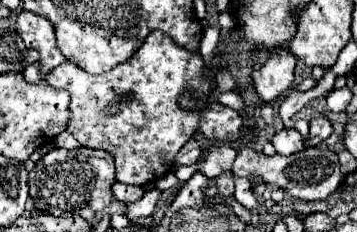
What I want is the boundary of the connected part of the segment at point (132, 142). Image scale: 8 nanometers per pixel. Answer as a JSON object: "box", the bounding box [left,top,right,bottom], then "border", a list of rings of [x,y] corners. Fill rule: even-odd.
{"box":[49,31,231,185],"border":[[[153,31],[145,37],[143,45],[129,57],[125,63],[113,67],[107,73],[91,75],[77,67],[75,63],[61,63],[55,67],[49,75],[49,85],[57,89],[65,89],[71,95],[71,119],[67,131],[85,147],[103,149],[109,151],[115,157],[117,165],[117,181],[125,185],[145,185],[149,181],[155,181],[169,171],[173,171],[173,161],[177,151],[187,143],[187,139],[199,129],[201,113],[203,109],[183,109],[179,99],[181,95],[189,93],[197,103],[207,103],[207,97],[211,89],[215,87],[217,71],[223,67],[229,67],[231,55],[225,51],[231,45],[231,39],[223,41],[211,59],[211,71],[205,73],[205,59],[199,51],[189,51],[181,45],[177,45],[173,39],[169,39],[161,31]]]}

